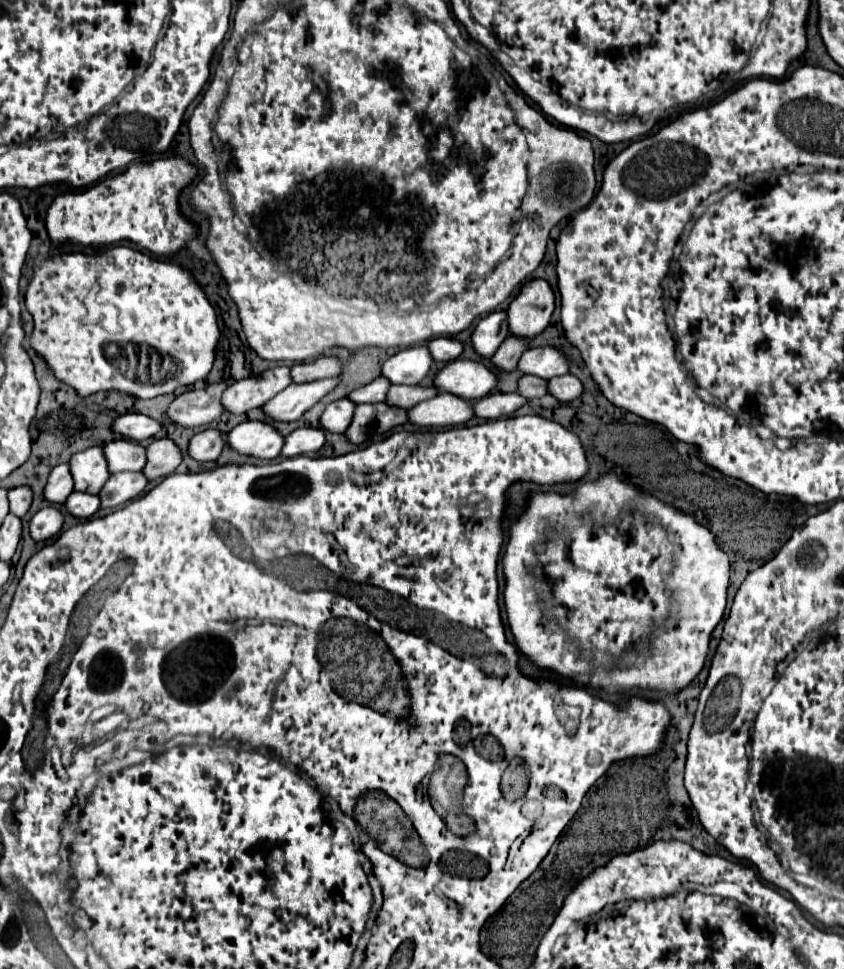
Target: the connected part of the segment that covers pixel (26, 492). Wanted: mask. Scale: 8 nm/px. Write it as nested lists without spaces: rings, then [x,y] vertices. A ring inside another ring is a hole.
[[[28,485],[14,487],[8,491],[8,499],[10,499],[10,513],[24,517],[32,505],[32,489]]]

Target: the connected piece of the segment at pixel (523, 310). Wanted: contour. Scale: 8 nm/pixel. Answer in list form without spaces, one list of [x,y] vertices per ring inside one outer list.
[[[546,279],[528,281],[520,295],[508,305],[512,335],[536,337],[542,333],[556,309],[556,295]]]

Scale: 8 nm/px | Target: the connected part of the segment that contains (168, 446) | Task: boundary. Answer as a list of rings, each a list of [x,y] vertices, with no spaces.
[[[156,439],[146,447],[148,463],[144,467],[144,475],[154,481],[162,479],[176,471],[176,467],[182,463],[182,451],[172,439]]]

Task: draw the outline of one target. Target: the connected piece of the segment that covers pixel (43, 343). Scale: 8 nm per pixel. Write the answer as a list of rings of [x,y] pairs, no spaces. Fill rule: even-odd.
[[[122,245],[94,255],[70,253],[44,261],[28,285],[26,307],[34,317],[30,347],[46,359],[60,381],[74,387],[82,397],[106,389],[118,389],[140,399],[168,395],[176,387],[208,375],[220,337],[216,311],[184,267],[152,259]],[[140,367],[148,373],[152,369],[152,377],[144,377]]]

